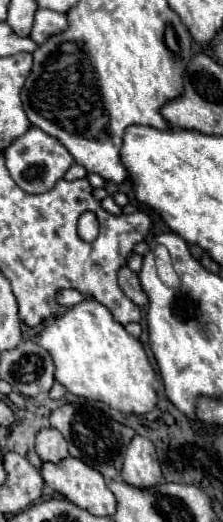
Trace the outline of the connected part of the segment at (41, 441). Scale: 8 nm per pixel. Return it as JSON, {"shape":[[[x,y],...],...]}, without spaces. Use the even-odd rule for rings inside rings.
{"shape":[[[53,427],[41,429],[41,431],[37,433],[35,451],[37,451],[37,455],[41,457],[41,461],[51,461],[51,463],[59,463],[59,461],[63,461],[65,457],[69,457],[67,441],[65,441],[63,435],[61,435],[57,429],[53,429]]]}

